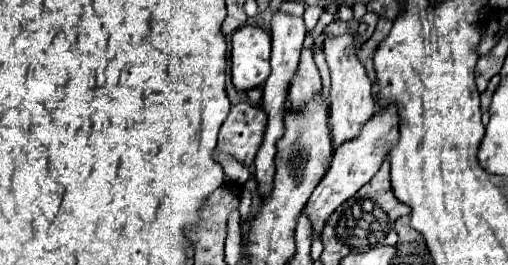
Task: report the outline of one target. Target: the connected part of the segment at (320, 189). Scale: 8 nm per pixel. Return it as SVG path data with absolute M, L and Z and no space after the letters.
M392 105L392 107L386 107L384 111L378 109L356 139L340 145L334 151L334 159L328 173L324 175L324 179L320 181L320 185L316 187L316 191L306 203L306 215L312 223L312 239L318 239L322 235L322 229L328 217L376 175L376 171L380 169L382 161L388 155L388 149L392 149L396 143L398 143L398 115L396 115L396 107Z

